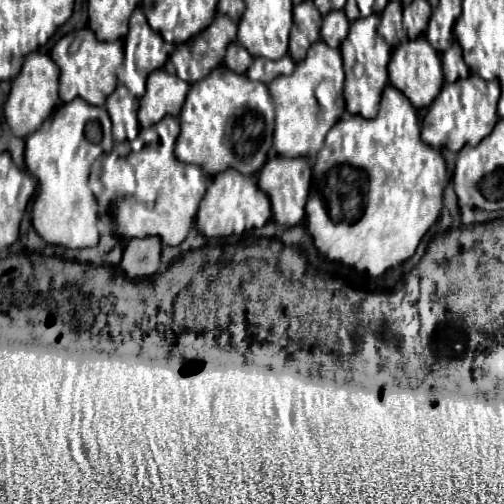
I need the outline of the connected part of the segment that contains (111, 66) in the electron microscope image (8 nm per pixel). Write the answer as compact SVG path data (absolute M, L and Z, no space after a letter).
M79 29L67 33L57 45L51 49L51 59L59 65L59 97L63 103L69 103L77 97L87 101L89 105L105 105L105 99L113 93L117 85L117 69L123 63L123 41L101 43L95 39L93 31Z

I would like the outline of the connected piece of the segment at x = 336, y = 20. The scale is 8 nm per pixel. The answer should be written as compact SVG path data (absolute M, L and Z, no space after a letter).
M331 11L329 15L323 17L323 27L321 27L321 39L333 47L339 49L341 41L349 33L349 19L345 17L343 11Z

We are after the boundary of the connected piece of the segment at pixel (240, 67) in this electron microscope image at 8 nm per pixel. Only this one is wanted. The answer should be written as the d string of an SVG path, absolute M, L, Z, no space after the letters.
M231 43L231 45L227 47L225 65L227 65L231 71L235 71L235 73L245 73L245 71L249 69L249 65L251 65L252 61L253 57L251 57L241 45Z

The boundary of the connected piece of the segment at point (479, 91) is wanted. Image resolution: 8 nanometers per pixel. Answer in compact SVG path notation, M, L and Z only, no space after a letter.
M471 74L468 78L445 83L445 91L437 95L437 99L431 103L421 129L421 139L435 147L435 149L449 149L459 151L465 145L475 147L481 139L485 139L495 123L499 121L497 103L500 98L500 85L496 81L487 83L477 74Z

